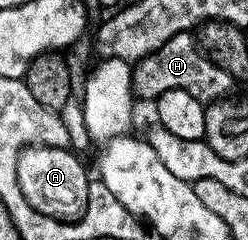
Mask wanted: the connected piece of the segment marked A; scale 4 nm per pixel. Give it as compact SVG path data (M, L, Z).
M27 148L22 151L18 158L18 182L31 207L39 211L40 214L49 215L53 219L62 221L78 220L85 212L87 198L89 197L89 186L91 177L85 173L85 168L81 165L81 160L75 153L66 148Z

